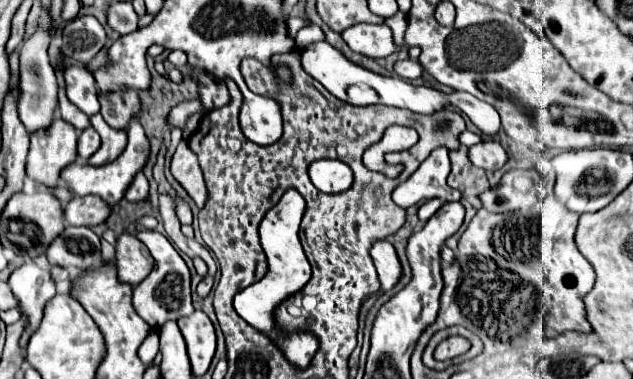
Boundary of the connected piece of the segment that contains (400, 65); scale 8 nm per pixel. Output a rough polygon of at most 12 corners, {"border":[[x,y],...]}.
{"border":[[396,61],[394,73],[402,79],[420,79],[424,69],[418,61]]}

